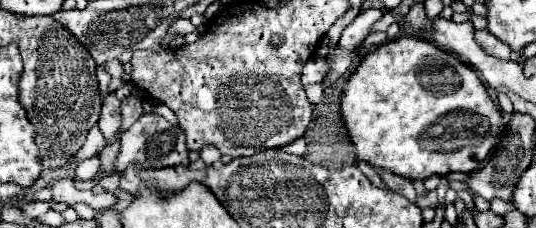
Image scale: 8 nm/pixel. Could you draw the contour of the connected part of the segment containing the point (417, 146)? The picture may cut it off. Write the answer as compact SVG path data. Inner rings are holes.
M400 36L370 50L344 86L342 120L356 148L356 158L372 168L384 168L408 180L426 180L434 174L470 174L492 152L502 130L502 114L472 68L458 56L416 36Z

